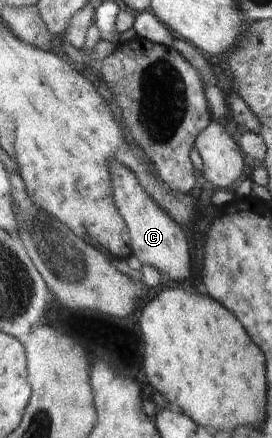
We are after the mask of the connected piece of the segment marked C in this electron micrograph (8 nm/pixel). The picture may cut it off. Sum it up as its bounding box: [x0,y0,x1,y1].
[112,164,192,282]

